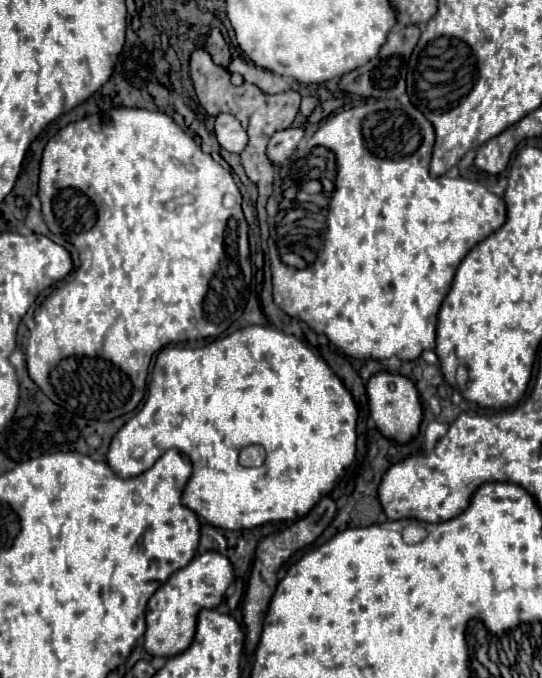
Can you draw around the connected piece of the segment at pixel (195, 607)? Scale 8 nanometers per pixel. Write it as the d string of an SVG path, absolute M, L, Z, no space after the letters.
M204 552L196 554L190 564L174 572L148 600L146 606L146 634L144 634L144 648L152 656L176 656L184 652L196 632L196 616L202 608L216 608L228 586L234 580L232 564L220 552Z

